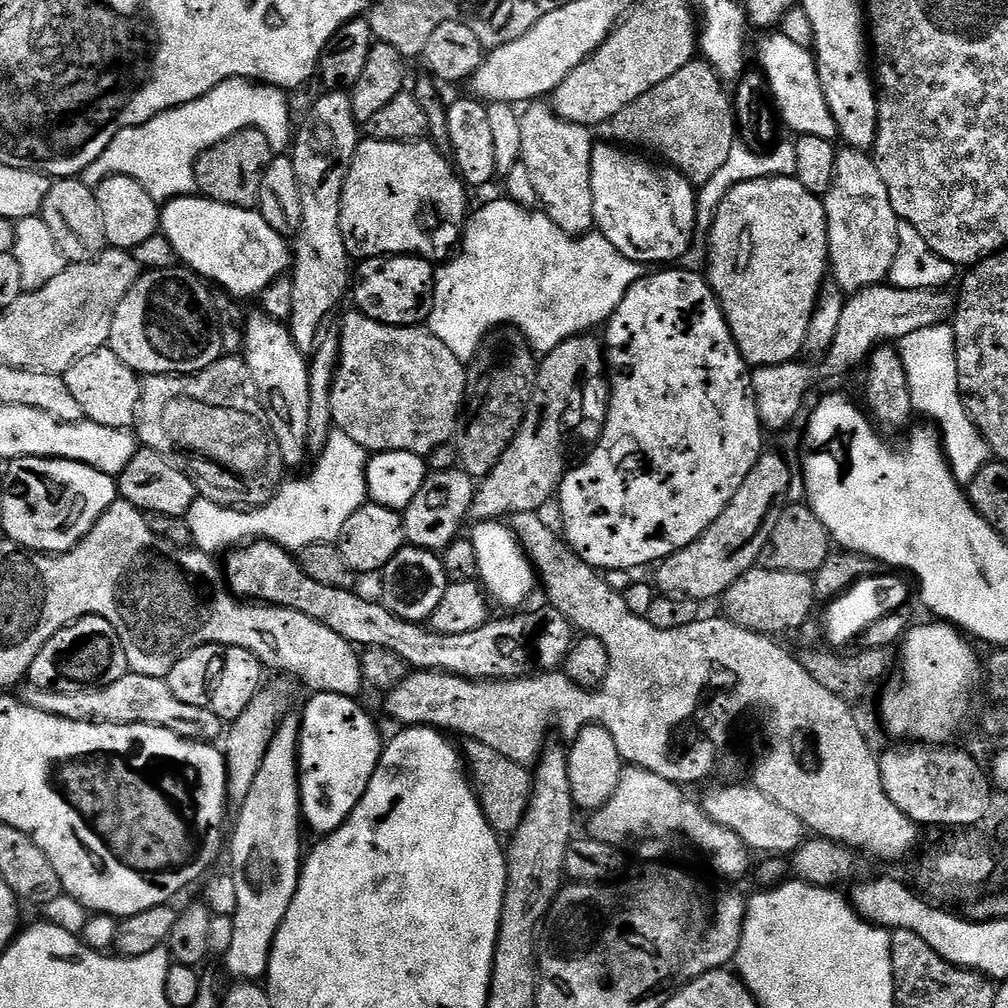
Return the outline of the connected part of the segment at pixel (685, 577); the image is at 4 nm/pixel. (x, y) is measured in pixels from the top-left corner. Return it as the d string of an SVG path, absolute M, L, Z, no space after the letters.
M771 450L765 451L754 462L750 474L734 490L734 498L714 518L714 522L690 546L670 554L655 565L656 580L654 584L661 593L669 596L689 596L692 600L707 602L723 597L742 574L757 567L770 534L774 534L780 512L789 503L788 491L792 488L792 468Z

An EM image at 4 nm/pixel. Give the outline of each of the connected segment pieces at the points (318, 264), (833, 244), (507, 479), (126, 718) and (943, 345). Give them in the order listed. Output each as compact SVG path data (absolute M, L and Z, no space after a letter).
M328 90L321 94L318 102L314 102L314 110L310 110L306 119L299 121L294 132L290 155L298 177L298 191L302 194L302 226L294 237L294 259L290 267L294 304L286 327L292 335L294 346L298 346L298 350L305 354L316 351L316 345L322 339L320 327L323 326L324 319L339 306L340 299L346 296L350 288L350 257L346 250L346 242L342 238L342 190L346 186L352 159L361 139L362 128L354 118L352 97L344 90Z
M841 147L834 162L834 182L827 196L823 197L823 202L828 219L828 262L831 279L835 280L845 294L885 283L894 266L894 258L898 258L898 230L902 221L896 215L894 206L890 206L890 194L886 190L886 182L882 182L882 174L878 174L875 159L867 151Z
M585 334L582 336L572 336L569 340L564 340L562 346L558 346L554 350L550 350L539 361L538 371L536 373L536 388L532 392L532 397L528 403L528 409L526 414L522 418L522 426L516 432L516 436L510 442L510 446L506 450L506 454L502 454L502 458L498 458L498 466L494 466L494 470L490 470L488 476L483 477L476 484L476 492L472 496L472 505L468 511L469 517L476 522L496 522L501 518L511 518L514 514L526 514L527 512L540 512L543 509L543 504L548 499L557 495L561 482L564 480L564 473L568 471L570 467L570 461L568 461L568 447L571 446L575 440L585 440L588 446L591 446L600 439L602 430L604 429L604 423L608 417L608 397L610 395L610 380L606 375L606 349L599 339L595 340L595 335Z
M131 670L118 678L118 682L110 682L110 686L80 688L76 692L44 692L41 688L26 684L19 689L18 698L31 708L66 718L70 722L89 720L92 724L149 724L170 730L187 740L216 742L226 728L225 721L220 720L211 708L189 706L174 698L167 679Z
M948 326L918 330L915 334L906 334L906 338L899 341L898 351L906 366L913 409L919 415L921 412L933 420L929 421L939 431L954 478L962 486L967 486L974 474L978 474L978 470L982 470L982 466L990 462L990 453L988 443L977 430L976 423L969 418L968 411L964 408L964 399L960 397L956 335Z

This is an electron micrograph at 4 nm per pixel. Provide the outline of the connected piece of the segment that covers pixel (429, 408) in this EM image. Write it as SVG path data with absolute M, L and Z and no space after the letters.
M358 310L344 316L338 335L340 338L340 364L330 394L330 410L333 425L354 438L358 446L368 453L409 452L425 458L431 457L438 446L449 443L456 435L464 407L464 395L468 385L465 361L454 358L446 342L427 327L395 328L377 320L371 320Z

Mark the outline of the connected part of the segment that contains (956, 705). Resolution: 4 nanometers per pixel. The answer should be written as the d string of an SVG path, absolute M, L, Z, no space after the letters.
M947 622L932 623L936 624L918 626L916 624L909 627L899 641L898 672L900 668L900 681L892 685L889 683L879 693L879 696L881 695L880 716L884 719L889 734L900 739L897 741L919 742L924 746L944 746L951 741L948 739L955 734L956 728L960 728L964 724L966 700L976 683L979 680L981 683L982 680L982 660L976 657L976 652L972 649L973 641L967 635L962 634L961 629Z

